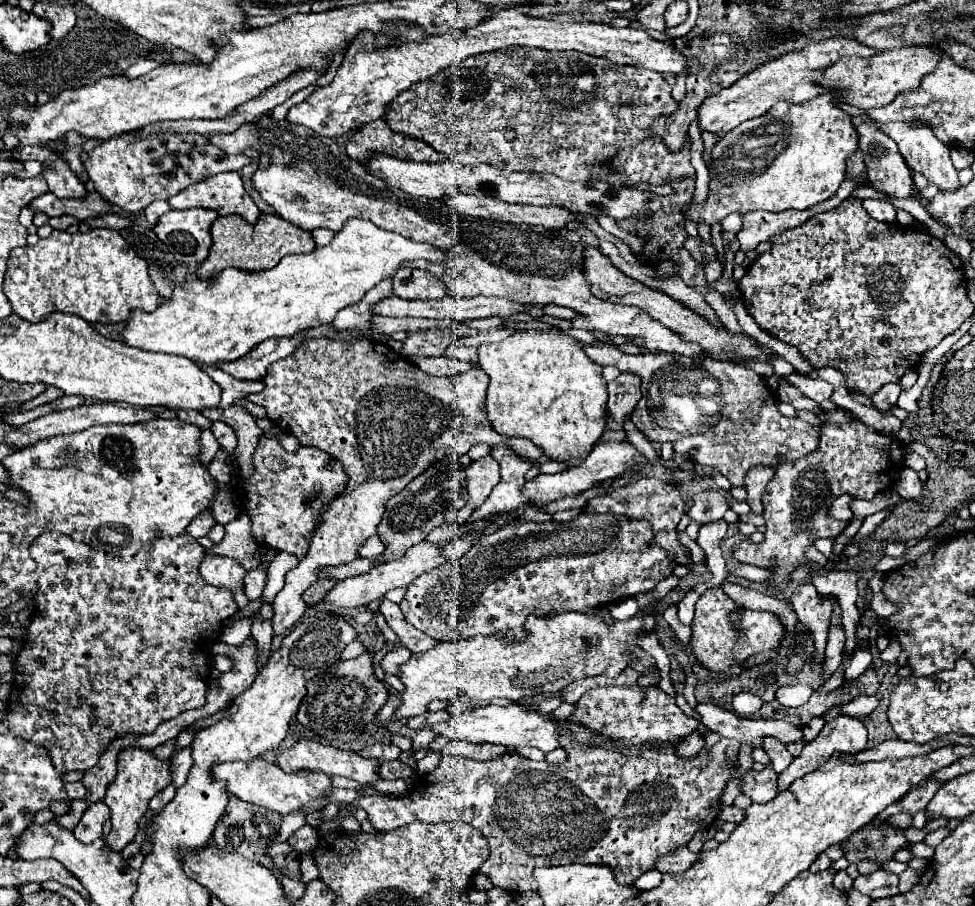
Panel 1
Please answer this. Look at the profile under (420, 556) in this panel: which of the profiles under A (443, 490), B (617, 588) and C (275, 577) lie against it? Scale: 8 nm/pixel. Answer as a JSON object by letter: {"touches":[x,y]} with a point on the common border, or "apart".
{"A":{"touches":[382,562]},"B":{"touches":[426,571]},"C":"apart"}

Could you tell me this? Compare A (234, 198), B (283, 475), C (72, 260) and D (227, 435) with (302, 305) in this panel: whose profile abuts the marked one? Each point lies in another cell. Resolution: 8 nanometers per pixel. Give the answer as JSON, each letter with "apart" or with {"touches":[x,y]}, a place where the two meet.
{"A":"apart","B":"apart","C":{"touches":[143,310]},"D":"apart"}

